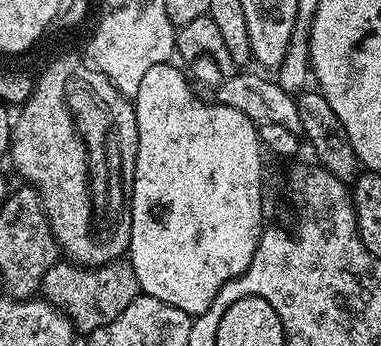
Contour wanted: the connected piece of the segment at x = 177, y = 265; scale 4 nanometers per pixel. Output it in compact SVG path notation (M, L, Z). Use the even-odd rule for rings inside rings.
M167 61L148 69L134 99L138 156L130 195L132 223L126 258L132 263L143 293L195 316L214 304L214 296L226 283L248 270L265 225L264 162L260 159L257 124L237 108L196 98L193 83L172 65Z

